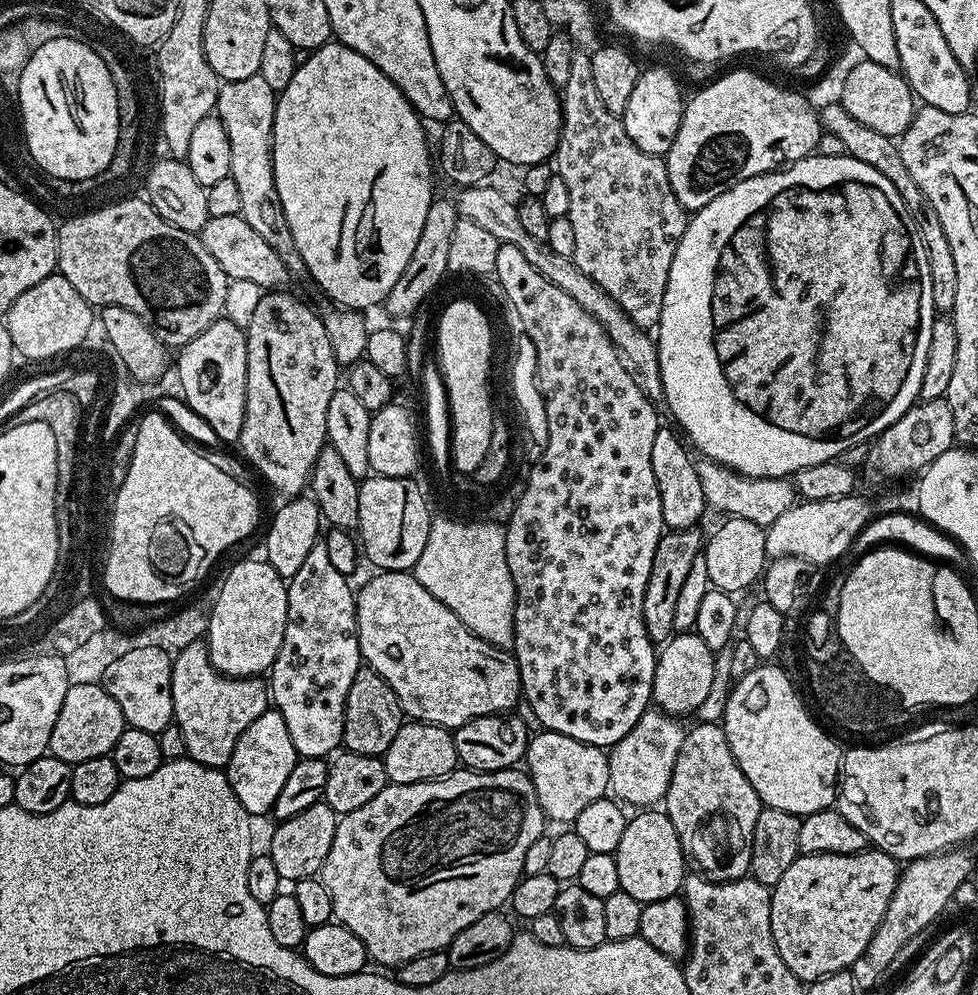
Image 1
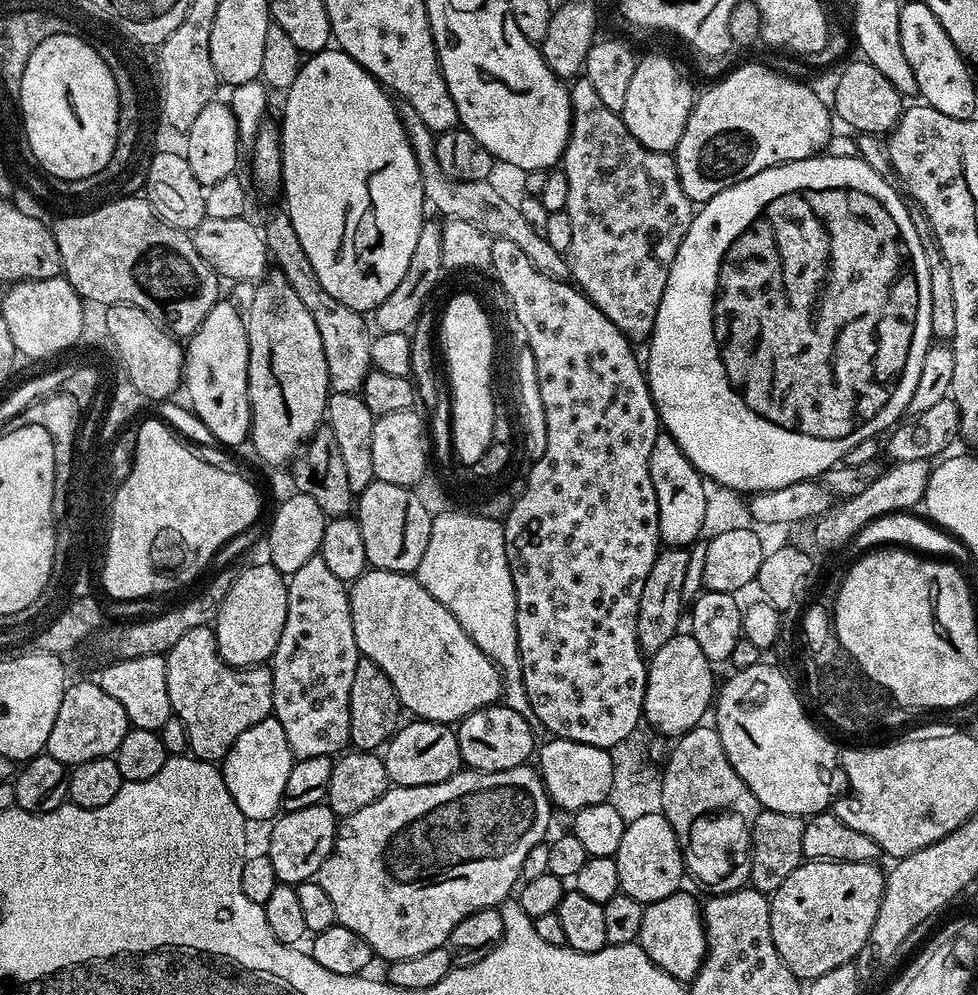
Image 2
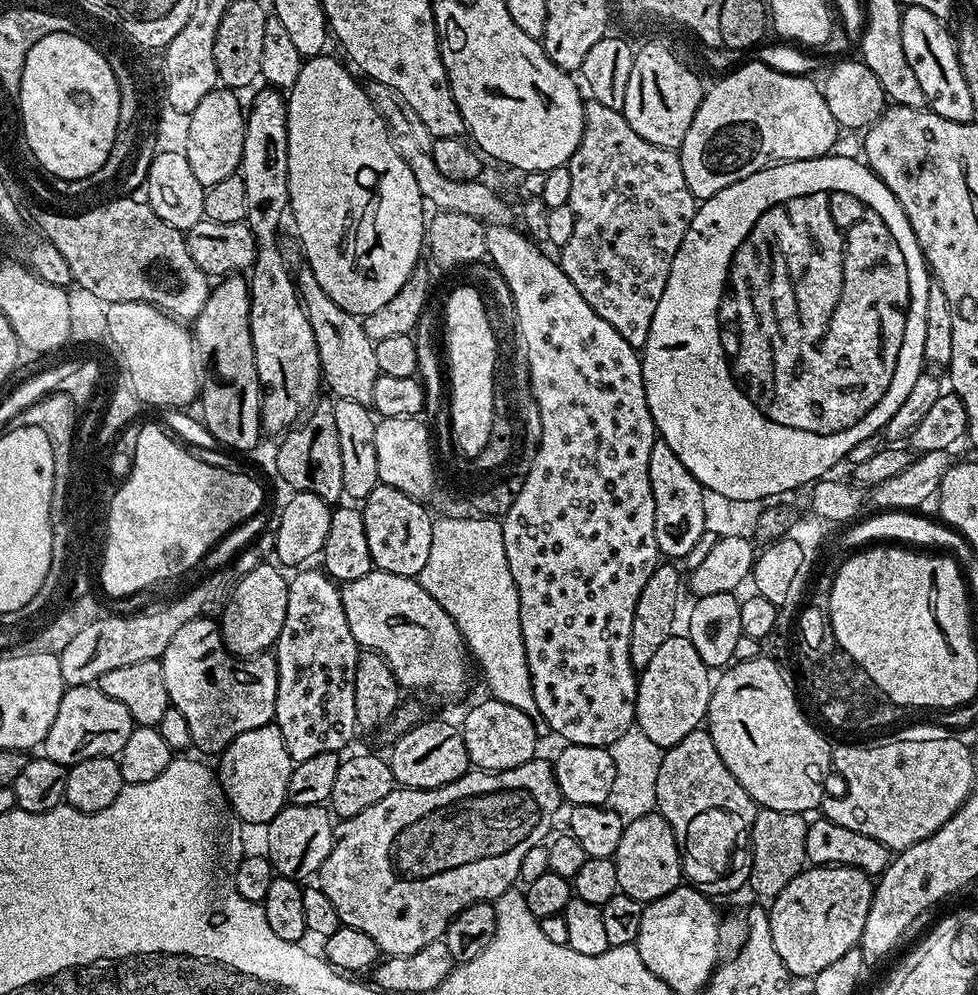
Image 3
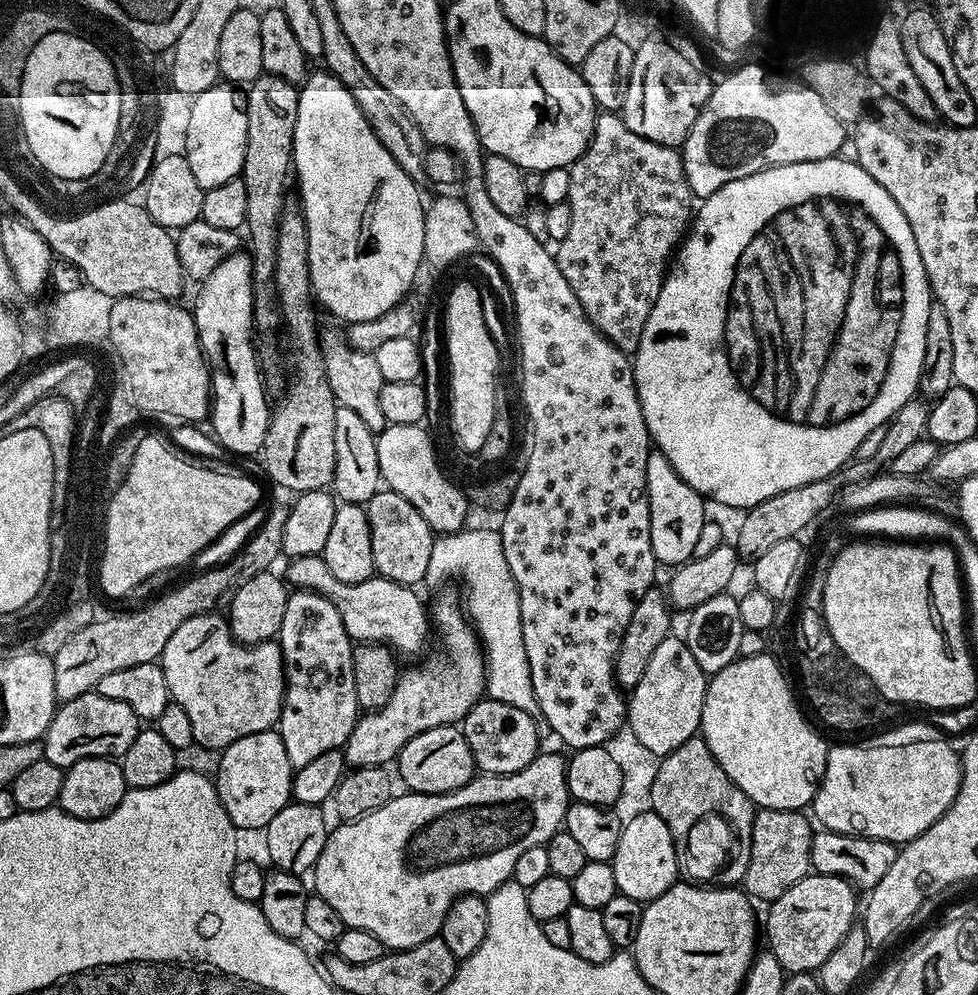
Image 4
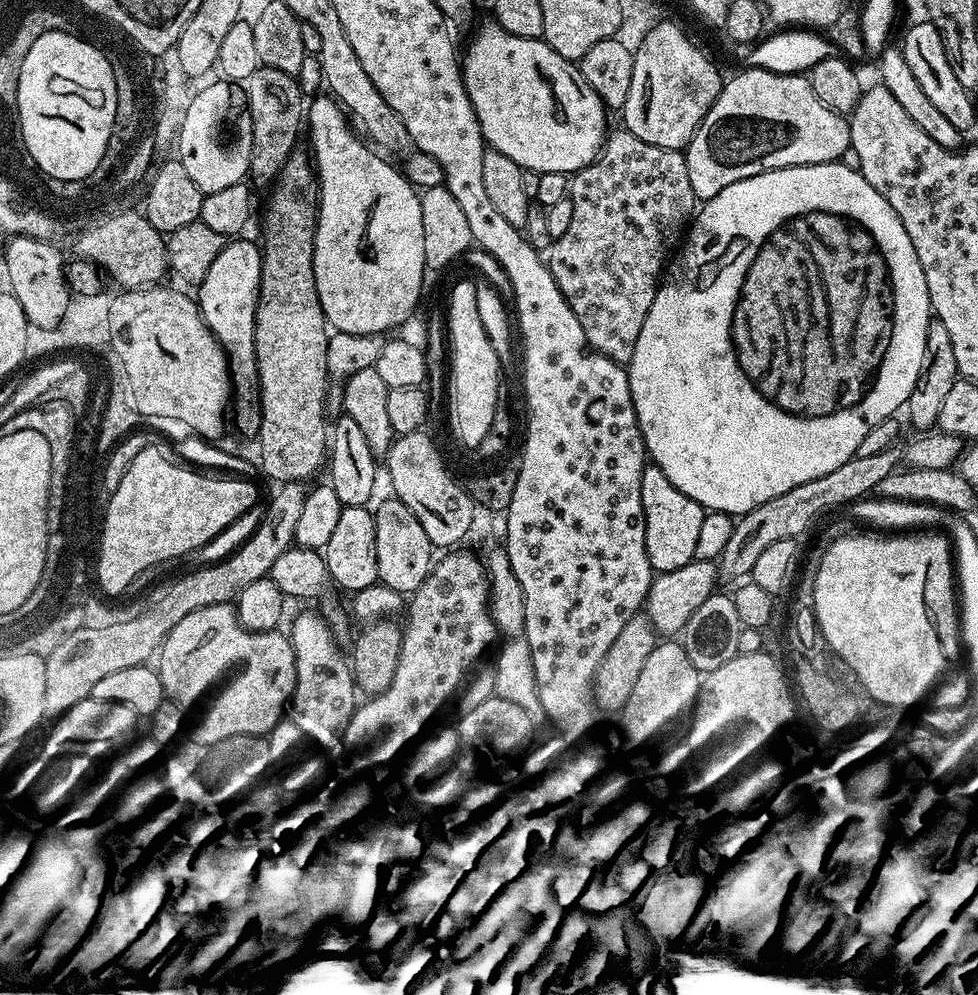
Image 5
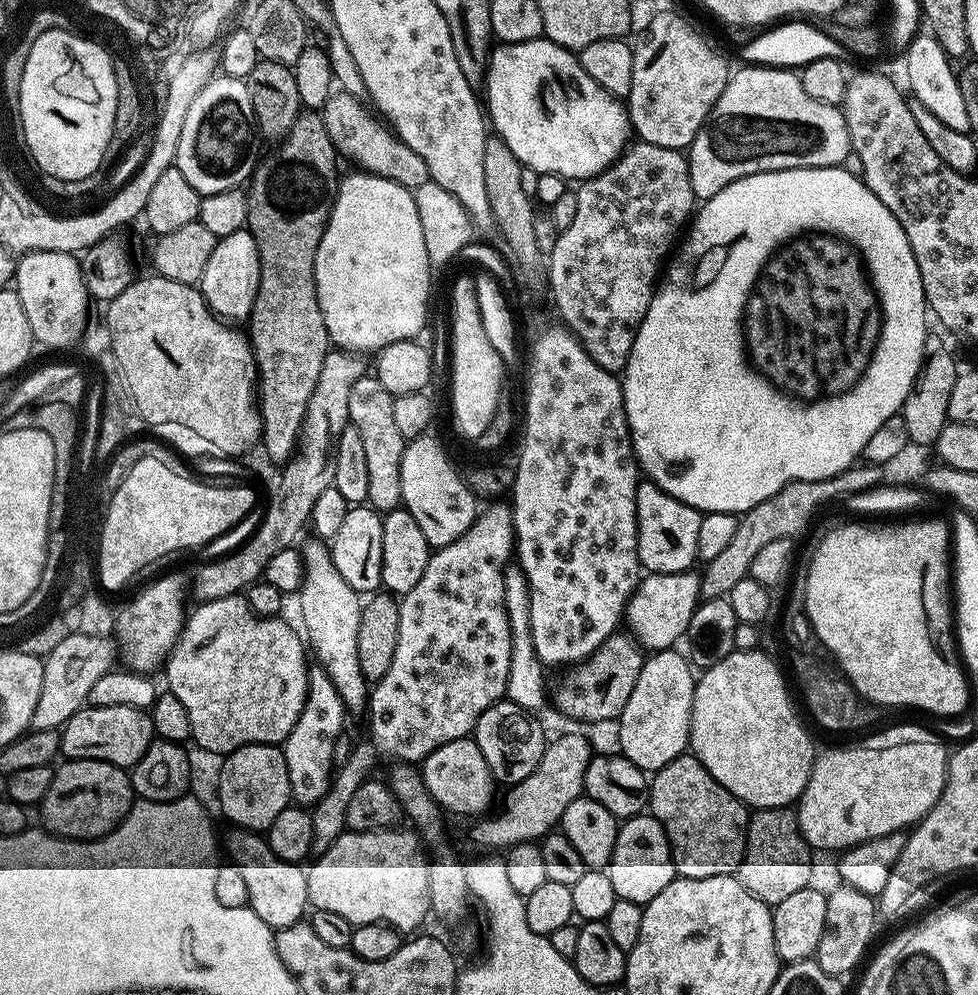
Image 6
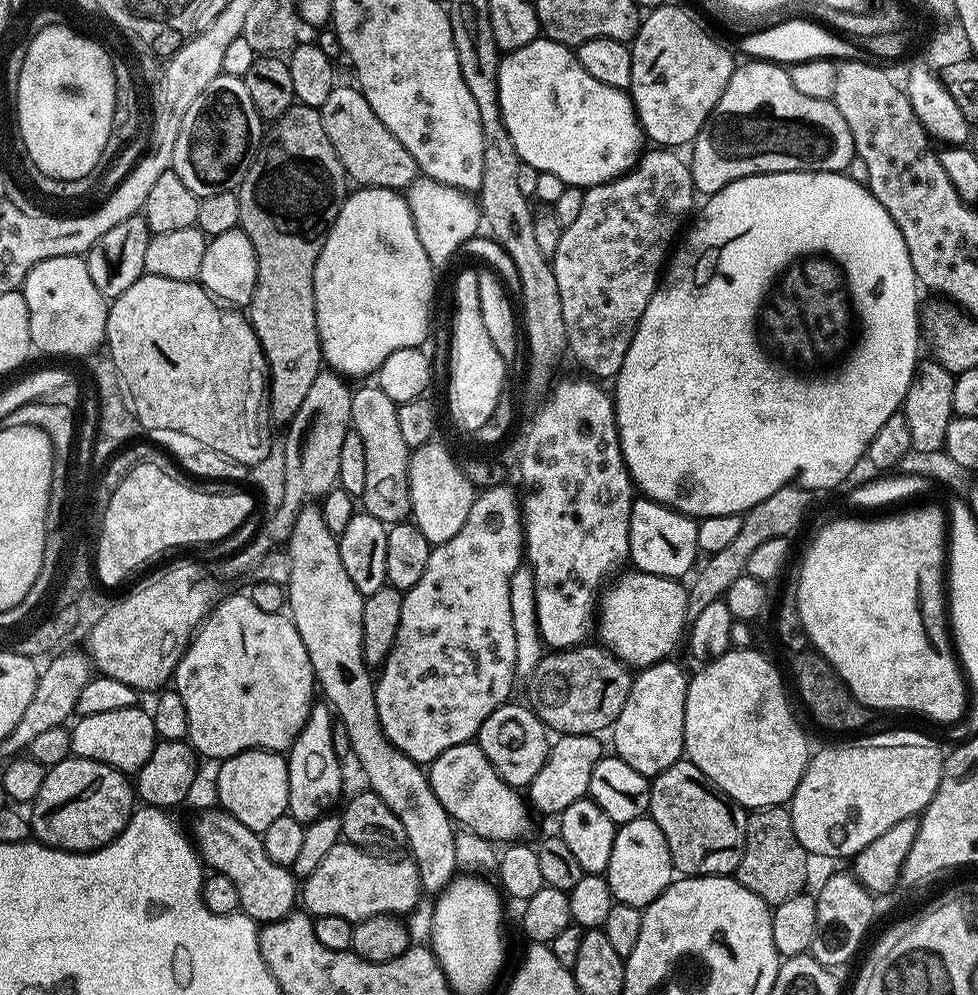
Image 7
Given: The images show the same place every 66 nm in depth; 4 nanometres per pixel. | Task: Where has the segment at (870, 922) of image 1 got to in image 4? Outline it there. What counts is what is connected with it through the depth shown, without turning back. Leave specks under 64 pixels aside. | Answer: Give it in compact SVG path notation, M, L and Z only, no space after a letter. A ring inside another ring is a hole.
M809 874L803 876L782 898L771 901L768 908L767 947L788 974L815 973L858 920L857 889L841 876Z

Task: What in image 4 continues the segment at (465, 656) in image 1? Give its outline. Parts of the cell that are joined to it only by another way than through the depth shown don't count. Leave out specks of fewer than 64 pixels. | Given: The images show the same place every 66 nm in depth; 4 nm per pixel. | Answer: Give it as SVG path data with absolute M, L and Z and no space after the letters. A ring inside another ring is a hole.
M323 555L297 556L287 563L287 583L293 589L317 592L334 602L342 618L342 626L346 626L346 634L353 642L387 644L393 652L405 652L408 656L425 651L424 643L428 640L428 632L430 636L430 612L425 601L424 604L420 601L415 587L387 580L379 574L372 575L366 582L338 582L338 578L330 574L330 566L326 566Z

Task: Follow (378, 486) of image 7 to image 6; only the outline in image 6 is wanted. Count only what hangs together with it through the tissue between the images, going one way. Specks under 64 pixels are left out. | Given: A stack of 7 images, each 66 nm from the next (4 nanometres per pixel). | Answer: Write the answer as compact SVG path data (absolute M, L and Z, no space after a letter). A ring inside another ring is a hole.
M375 375L363 376L354 382L354 390L350 390L349 425L358 430L362 438L362 446L366 450L366 470L370 477L370 490L367 503L383 514L401 507L402 482L400 467L406 441L398 431L398 421L394 418L394 397L376 380Z

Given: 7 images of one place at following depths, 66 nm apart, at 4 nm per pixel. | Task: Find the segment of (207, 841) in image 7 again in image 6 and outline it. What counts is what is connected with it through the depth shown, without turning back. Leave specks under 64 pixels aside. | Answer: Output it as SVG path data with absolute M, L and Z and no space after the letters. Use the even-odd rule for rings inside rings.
M244 834L240 840L240 864L242 875L246 877L248 891L247 907L258 914L261 924L279 930L294 926L305 919L310 905L307 896L307 874L299 863L291 860L278 860L271 848L259 835Z

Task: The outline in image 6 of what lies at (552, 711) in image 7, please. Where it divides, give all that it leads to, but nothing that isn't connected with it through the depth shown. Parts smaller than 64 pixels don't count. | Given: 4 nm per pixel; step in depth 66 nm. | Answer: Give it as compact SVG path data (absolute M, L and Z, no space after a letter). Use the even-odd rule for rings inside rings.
M624 630L613 632L596 653L569 671L572 673L565 680L564 689L558 698L561 710L570 719L585 720L588 724L600 724L603 720L615 721L634 691L634 682L638 682L638 674L645 659L645 653L635 636Z

